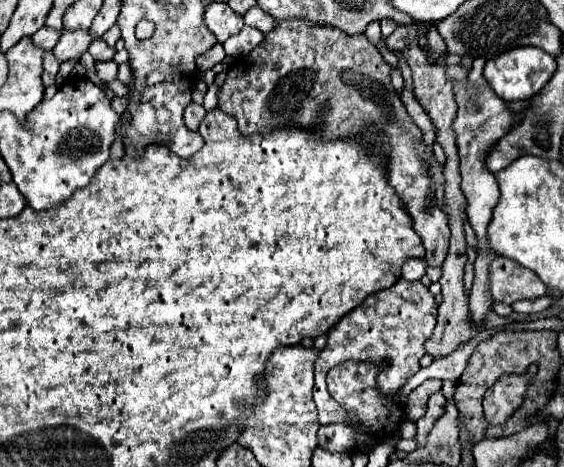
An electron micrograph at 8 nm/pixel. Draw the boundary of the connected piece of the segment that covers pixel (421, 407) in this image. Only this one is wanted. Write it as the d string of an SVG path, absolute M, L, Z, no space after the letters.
M427 380L407 396L407 420L417 422L427 410L427 398L441 388L441 380Z

